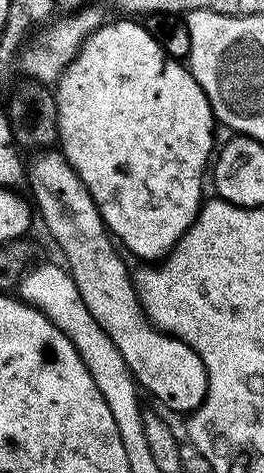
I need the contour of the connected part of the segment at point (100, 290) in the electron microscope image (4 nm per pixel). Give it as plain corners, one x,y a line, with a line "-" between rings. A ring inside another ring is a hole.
45,148
33,153
31,158
32,163
29,161
26,166
26,186
32,189
36,210
49,236
64,253
63,261
78,288
78,296
82,296
82,304
98,320
98,328
114,340
114,348
122,352
122,360
126,360
126,368
135,376
137,387
145,395
153,394
166,409
177,410
181,416
191,414
202,404
208,391
208,373
198,352
152,325
140,303
133,271
128,271
124,263
125,255
108,233
108,225
102,220
86,184
82,184
64,153

